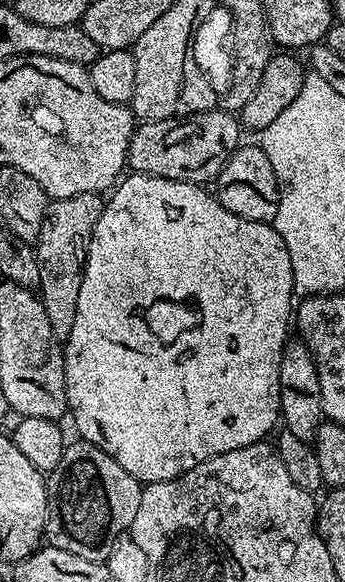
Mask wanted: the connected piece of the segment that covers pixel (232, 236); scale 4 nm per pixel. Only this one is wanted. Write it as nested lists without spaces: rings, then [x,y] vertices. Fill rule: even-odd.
[[[132,172],[111,191],[110,197],[105,201],[102,216],[98,220],[98,224],[92,233],[90,248],[88,249],[88,259],[84,265],[82,292],[78,292],[78,312],[74,316],[74,328],[70,328],[70,336],[62,346],[64,352],[64,379],[66,380],[68,408],[70,411],[70,419],[72,418],[73,424],[76,425],[77,432],[80,433],[77,435],[79,435],[83,441],[102,448],[102,452],[106,452],[106,456],[114,456],[114,460],[118,460],[118,464],[122,464],[122,468],[126,468],[126,472],[130,472],[130,476],[134,476],[142,484],[161,482],[162,480],[170,480],[171,478],[176,478],[179,474],[186,473],[190,468],[194,468],[198,464],[210,460],[215,454],[234,452],[234,448],[246,448],[255,442],[265,441],[265,439],[269,437],[267,434],[275,428],[276,424],[278,426],[278,423],[281,421],[279,368],[283,360],[284,347],[290,338],[290,336],[288,336],[288,326],[290,330],[290,319],[294,314],[294,301],[292,302],[292,298],[294,299],[294,291],[292,289],[290,252],[286,252],[286,244],[273,223],[255,222],[254,220],[246,220],[242,216],[234,216],[234,212],[222,208],[222,204],[216,199],[215,194],[206,192],[203,185],[194,182],[175,182],[174,180],[166,180],[165,178],[155,178],[149,174]]]

